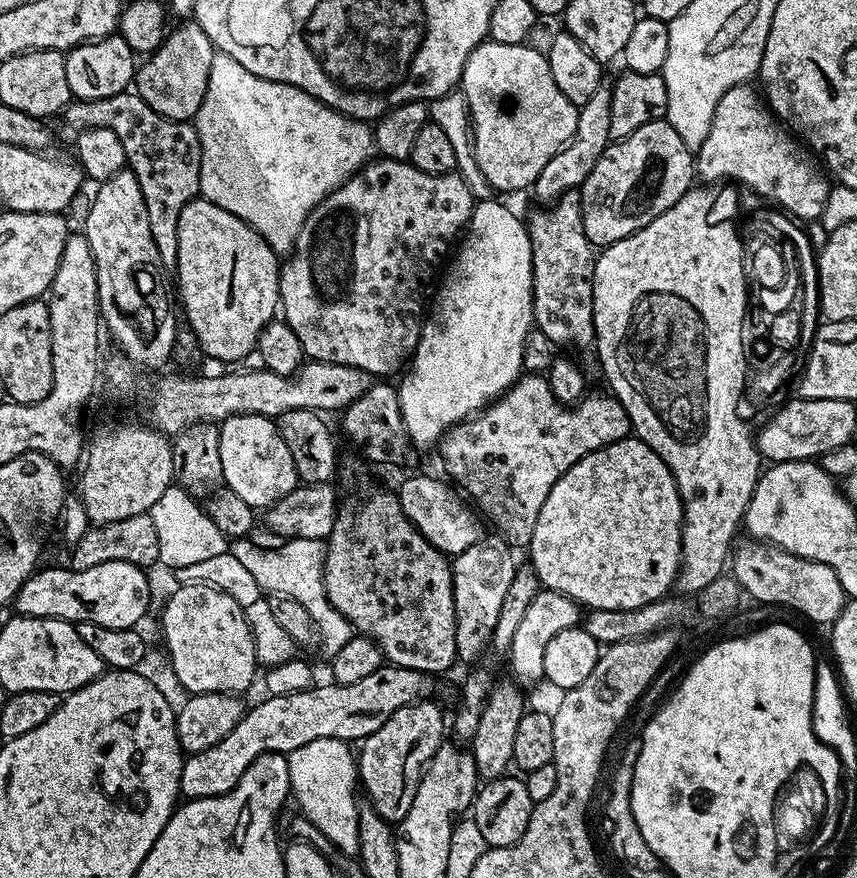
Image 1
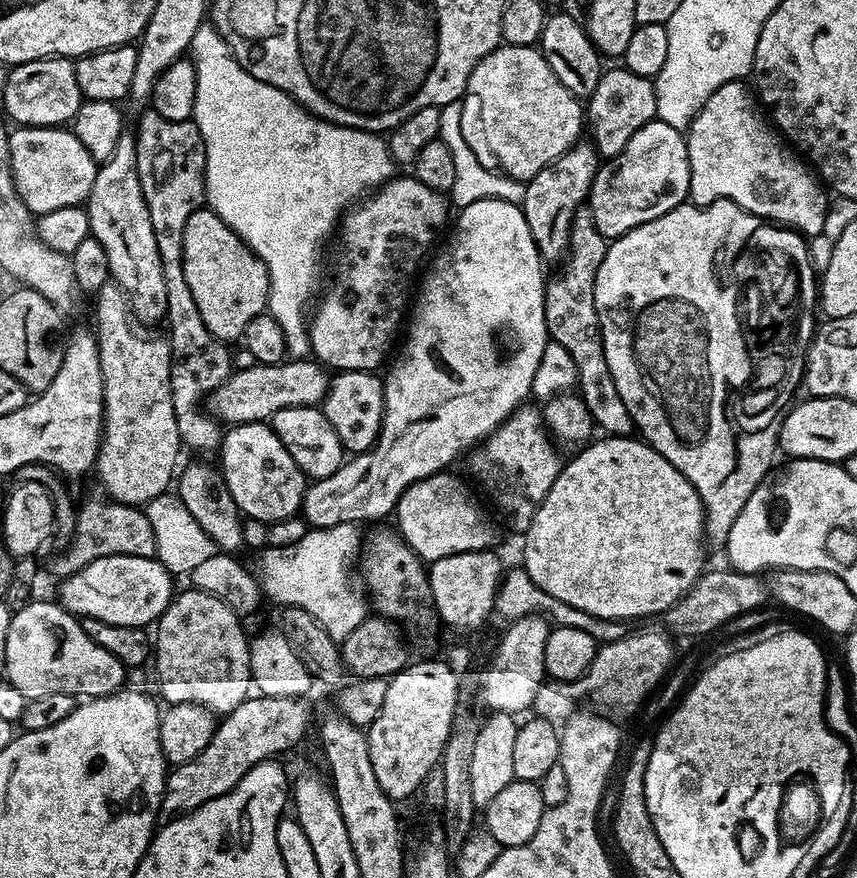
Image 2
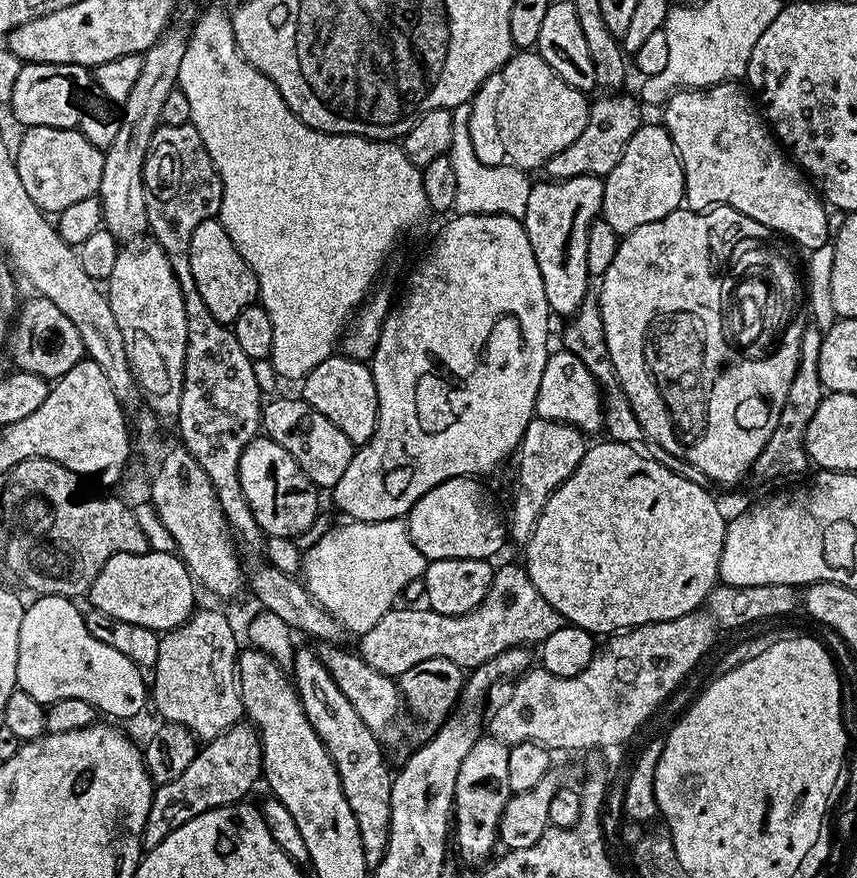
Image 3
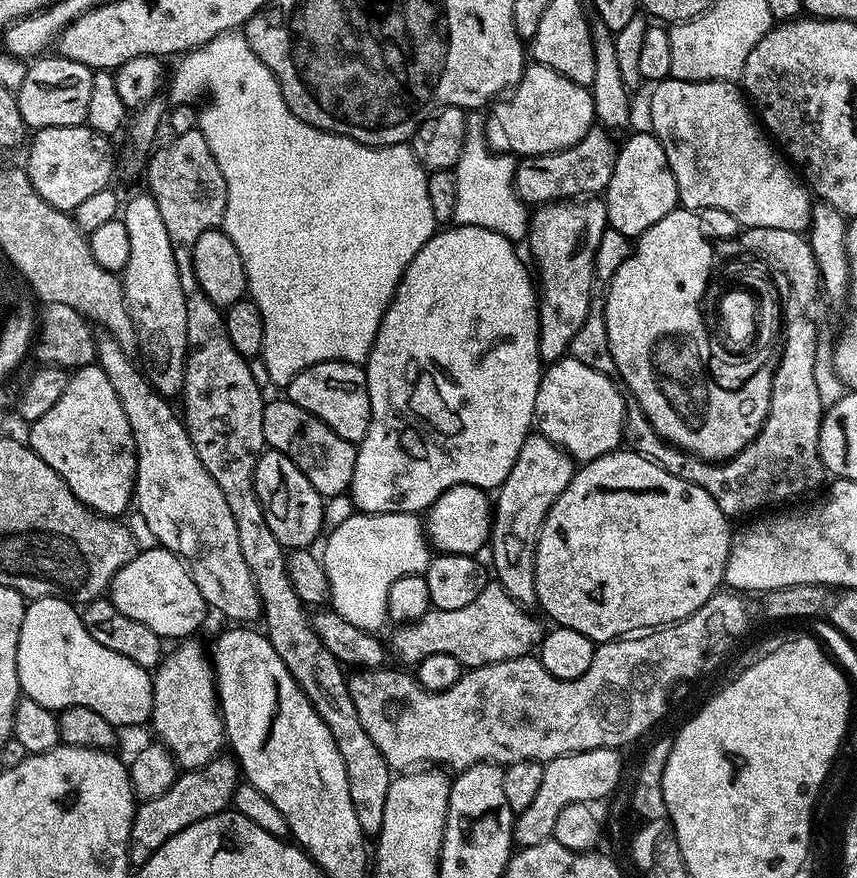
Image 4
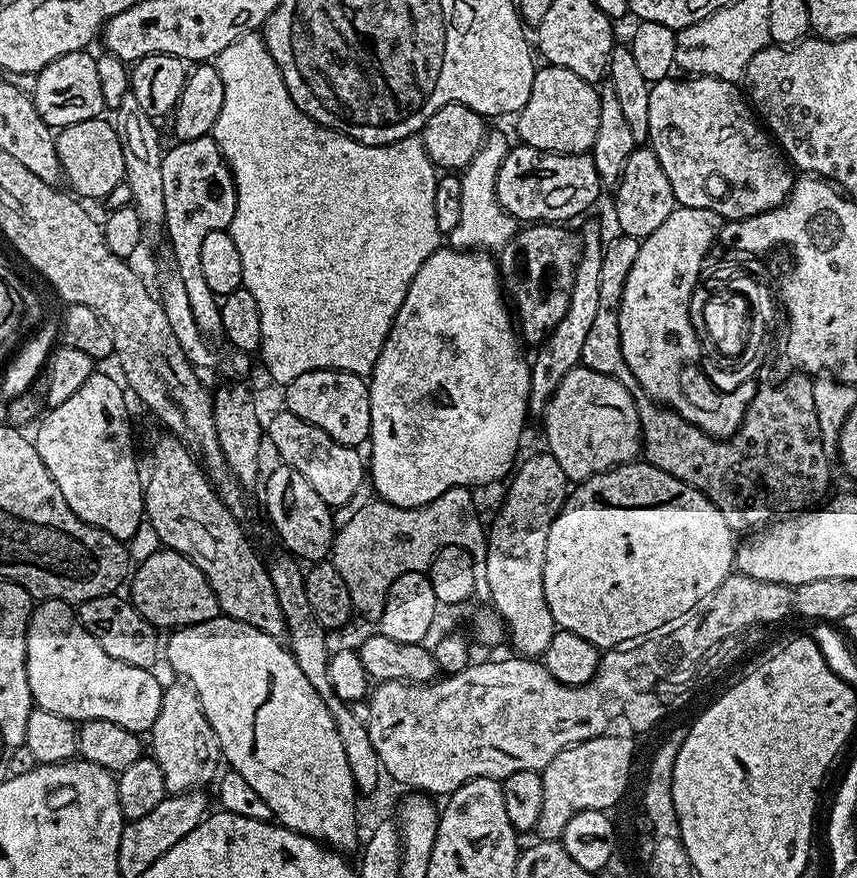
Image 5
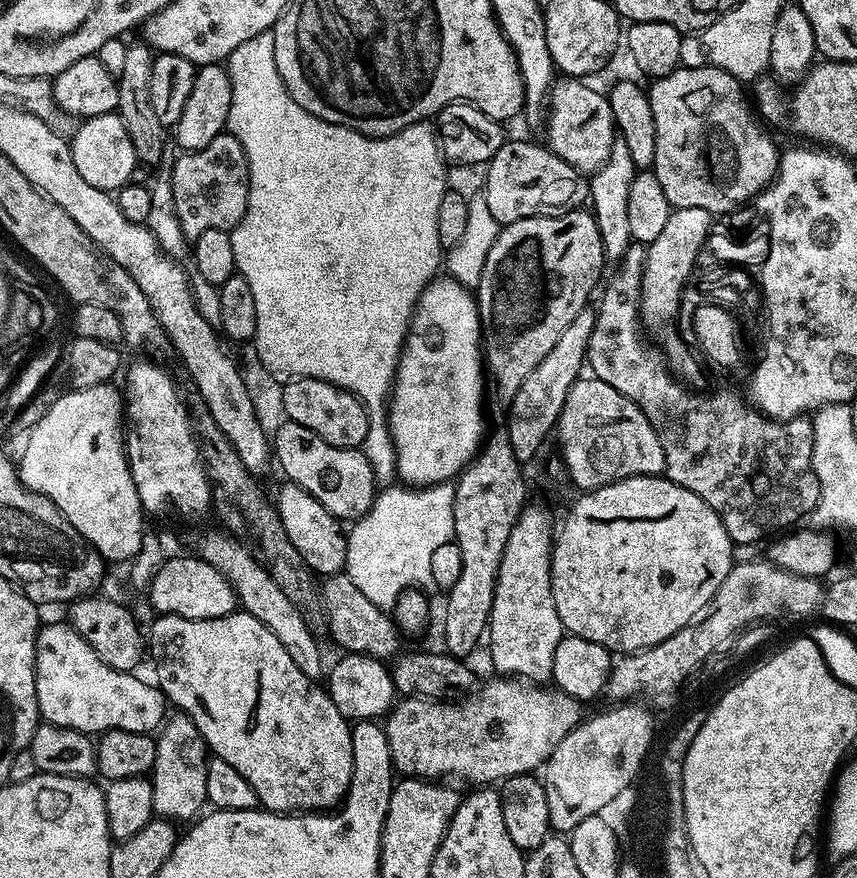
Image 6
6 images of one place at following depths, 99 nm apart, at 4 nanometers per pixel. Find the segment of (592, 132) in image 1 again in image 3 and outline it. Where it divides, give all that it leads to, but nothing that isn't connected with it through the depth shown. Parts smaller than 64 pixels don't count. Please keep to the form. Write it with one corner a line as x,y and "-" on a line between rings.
599,176
541,181
532,185
522,223
530,238
530,250
534,250
534,262
538,262
538,274
542,274
549,313
571,318
590,290
588,239
590,226
601,215
604,181

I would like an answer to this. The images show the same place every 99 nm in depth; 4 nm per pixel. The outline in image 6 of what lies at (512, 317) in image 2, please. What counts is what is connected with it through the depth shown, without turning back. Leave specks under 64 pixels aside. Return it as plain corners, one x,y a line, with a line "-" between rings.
447,274
437,275
424,287
408,323
408,337
400,352
400,365
392,381
386,423
396,447
396,474
405,485
427,486
451,481
471,464
485,439
482,329
476,297

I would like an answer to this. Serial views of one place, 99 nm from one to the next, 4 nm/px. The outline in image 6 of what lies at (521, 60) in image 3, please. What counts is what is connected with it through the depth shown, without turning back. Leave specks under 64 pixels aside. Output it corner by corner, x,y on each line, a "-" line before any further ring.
580,78
561,79
550,93
550,107
546,113
547,147
582,174
597,172
606,158
610,158
612,143
618,139
607,95
588,84
591,83

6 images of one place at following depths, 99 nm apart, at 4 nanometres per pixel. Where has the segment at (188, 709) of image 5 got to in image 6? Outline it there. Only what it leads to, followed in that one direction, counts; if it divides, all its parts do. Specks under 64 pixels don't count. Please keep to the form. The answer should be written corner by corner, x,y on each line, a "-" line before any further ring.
176,714
171,720
172,717
155,737
156,757
150,773
154,790
154,813
169,822
192,822
201,815
200,807
208,804
206,770
210,753
198,726
194,726
189,716

